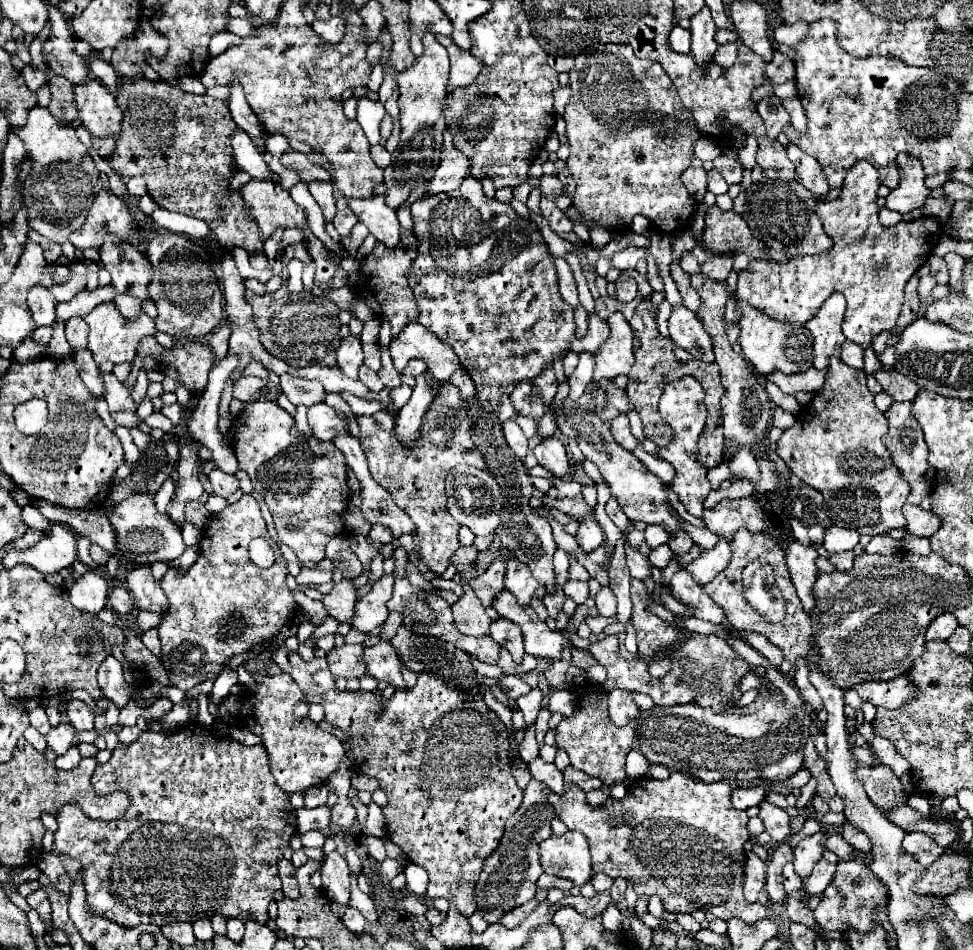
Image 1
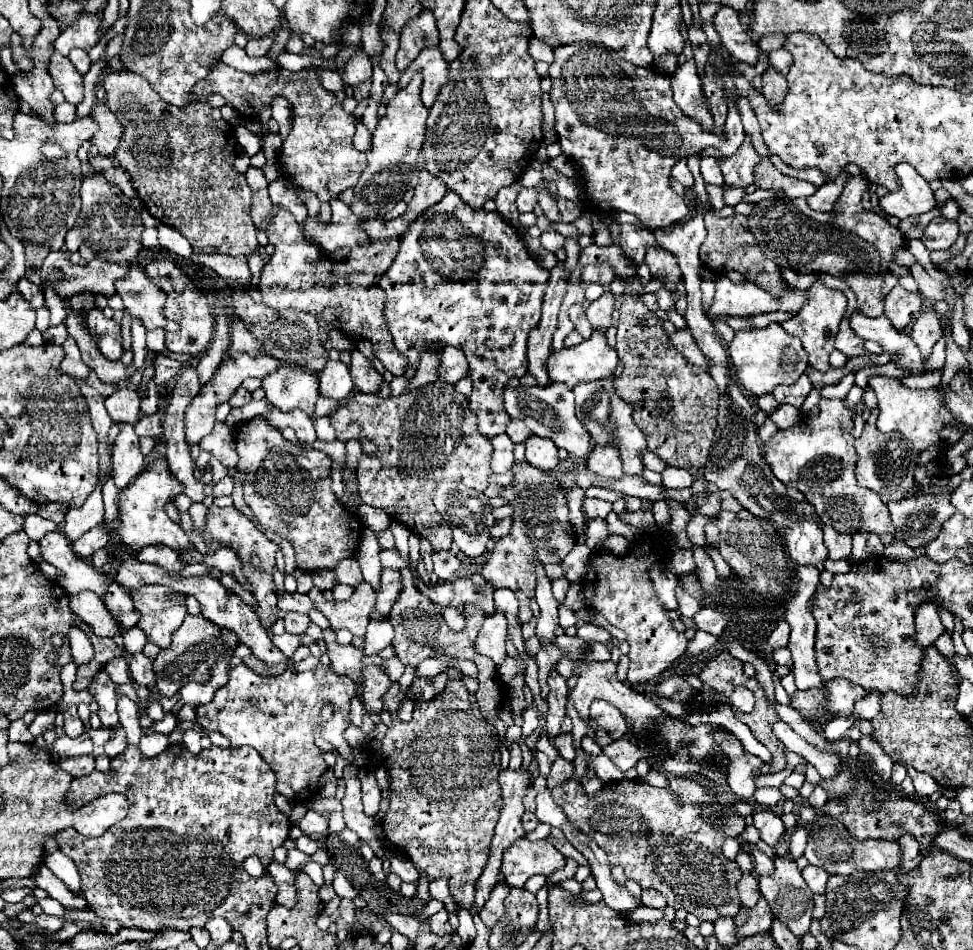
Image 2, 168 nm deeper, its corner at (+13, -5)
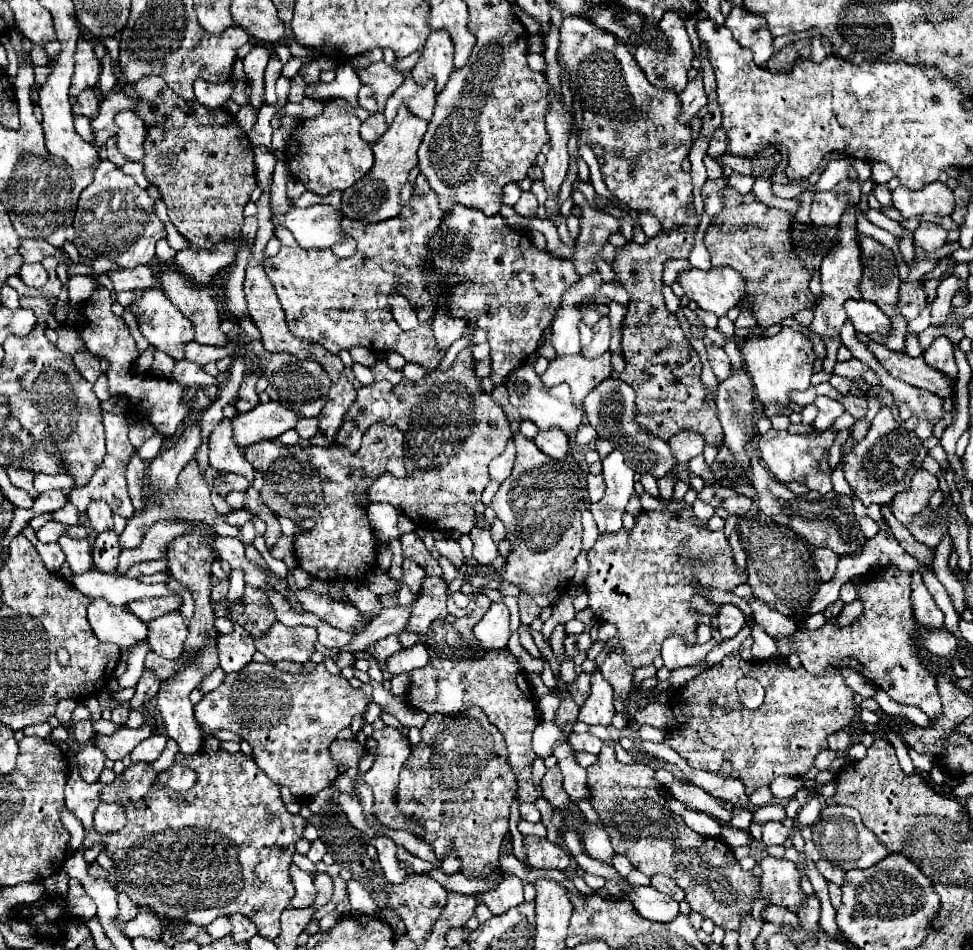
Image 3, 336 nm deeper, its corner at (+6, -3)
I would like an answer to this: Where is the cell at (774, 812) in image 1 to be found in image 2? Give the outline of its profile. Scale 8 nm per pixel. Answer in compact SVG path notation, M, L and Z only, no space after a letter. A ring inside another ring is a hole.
M758 810L752 814L752 818L754 818L754 826L760 832L760 838L768 846L776 846L780 842L780 836L784 834L784 822L780 820L780 816L774 814L772 810Z

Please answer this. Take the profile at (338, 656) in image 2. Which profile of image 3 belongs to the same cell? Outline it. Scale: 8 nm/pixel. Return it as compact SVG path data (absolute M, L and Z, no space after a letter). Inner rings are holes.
M325 622L317 624L317 632L319 632L319 642L323 646L327 646L327 648L339 648L339 650L343 650L343 646L349 644L349 638L353 638L353 634L341 632L341 630L325 624Z

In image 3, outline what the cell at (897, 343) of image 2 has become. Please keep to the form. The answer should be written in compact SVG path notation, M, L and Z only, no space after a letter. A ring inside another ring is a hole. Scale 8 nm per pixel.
M847 300L845 302L845 310L847 310L847 316L853 322L855 330L859 330L863 334L879 332L879 328L883 328L883 326L889 328L889 318L873 302Z

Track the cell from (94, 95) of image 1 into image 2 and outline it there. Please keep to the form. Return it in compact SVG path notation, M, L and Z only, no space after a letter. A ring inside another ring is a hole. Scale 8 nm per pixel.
M102 102L94 104L90 118L100 126L98 132L92 138L92 144L98 148L100 154L114 156L114 150L118 148L118 142L122 138L122 126L116 120L116 116L110 112L110 108Z

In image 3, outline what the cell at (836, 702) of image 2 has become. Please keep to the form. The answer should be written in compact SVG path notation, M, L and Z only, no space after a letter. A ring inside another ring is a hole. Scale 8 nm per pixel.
M725 656L713 668L703 670L699 676L689 680L683 688L675 690L669 698L669 706L675 716L675 724L665 730L665 744L671 746L681 758L689 762L693 770L705 770L711 774L721 774L721 764L731 762L733 770L729 778L741 780L747 796L759 786L769 786L777 776L801 776L813 768L815 756L827 748L825 732L837 732L850 726L856 714L854 691L843 682L837 668L829 668L825 676L813 676L805 668L791 670L787 658L773 656L769 660L743 660L741 656ZM743 676L753 676L765 688L765 700L757 710L749 710L741 704L737 694L737 680Z

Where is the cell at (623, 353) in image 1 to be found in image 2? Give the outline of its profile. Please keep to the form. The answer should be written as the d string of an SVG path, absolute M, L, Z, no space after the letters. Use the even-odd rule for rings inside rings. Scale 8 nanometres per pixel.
M596 330L588 340L572 348L562 348L548 358L548 376L552 382L564 382L574 388L584 382L610 378L616 372L618 354L608 344L606 332Z

